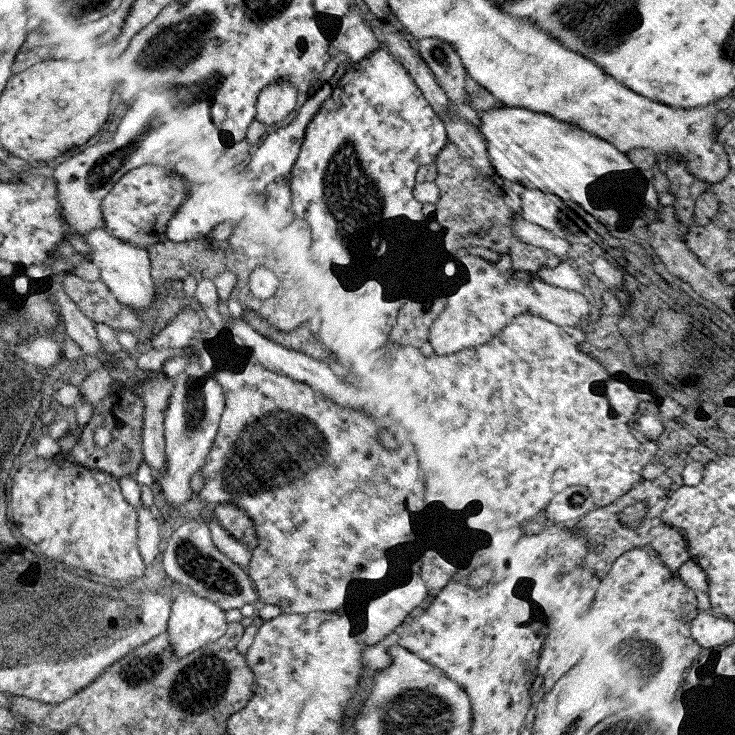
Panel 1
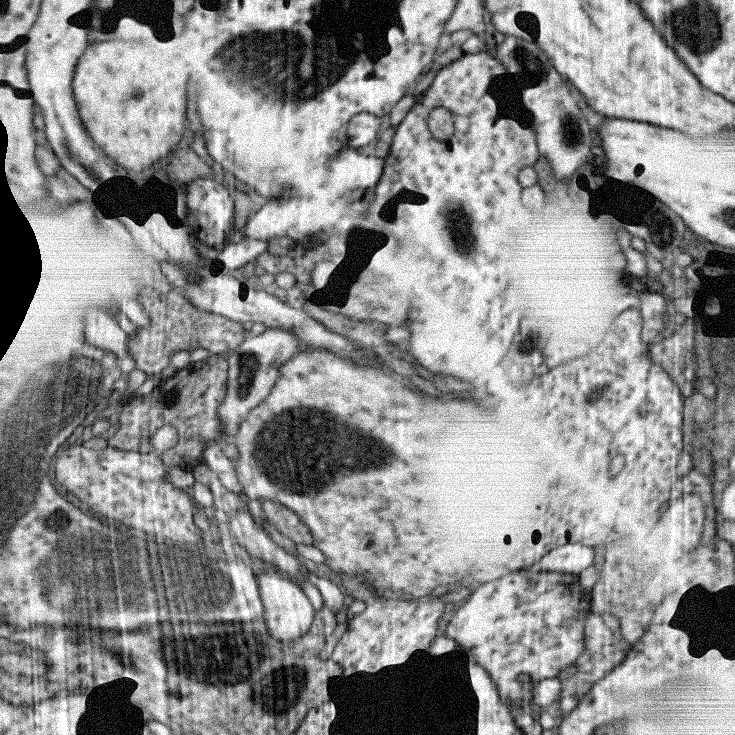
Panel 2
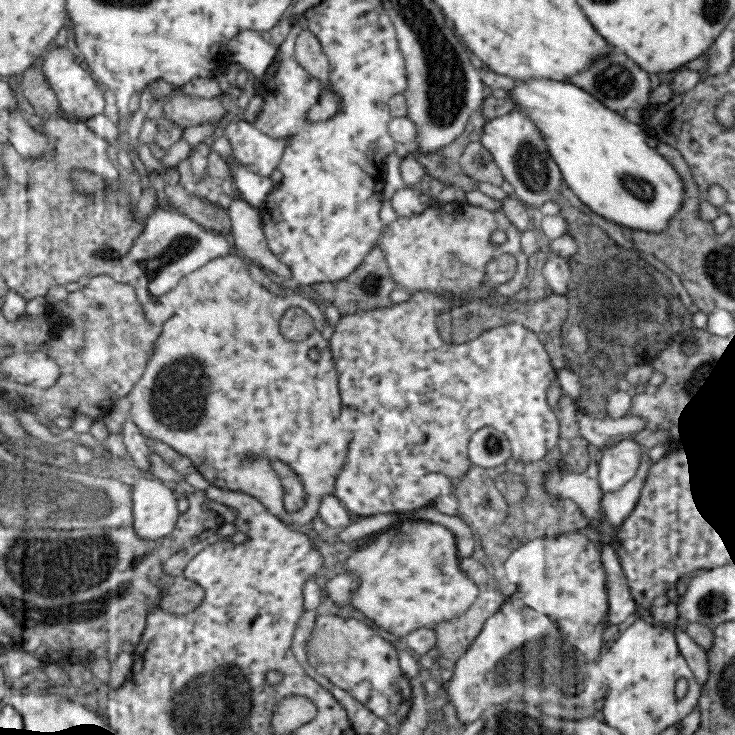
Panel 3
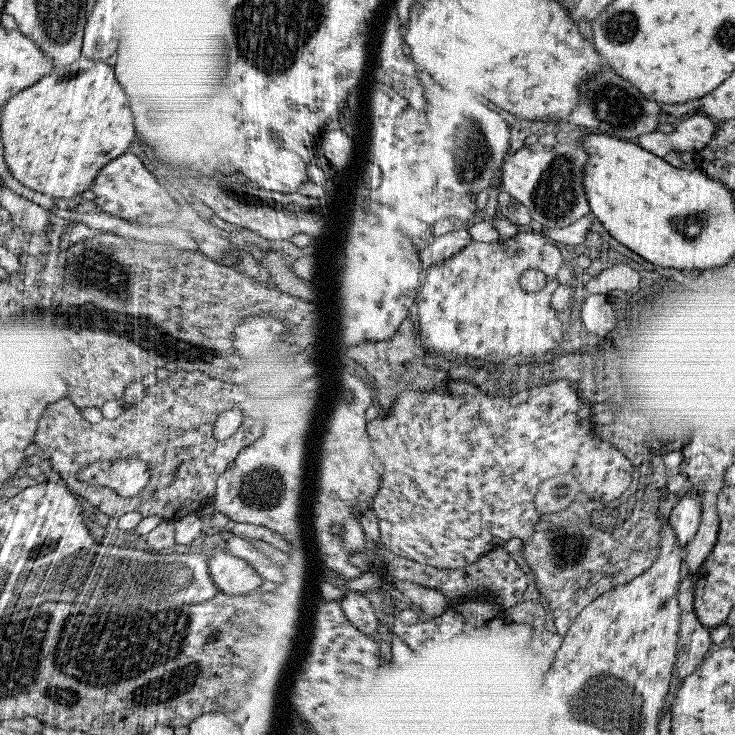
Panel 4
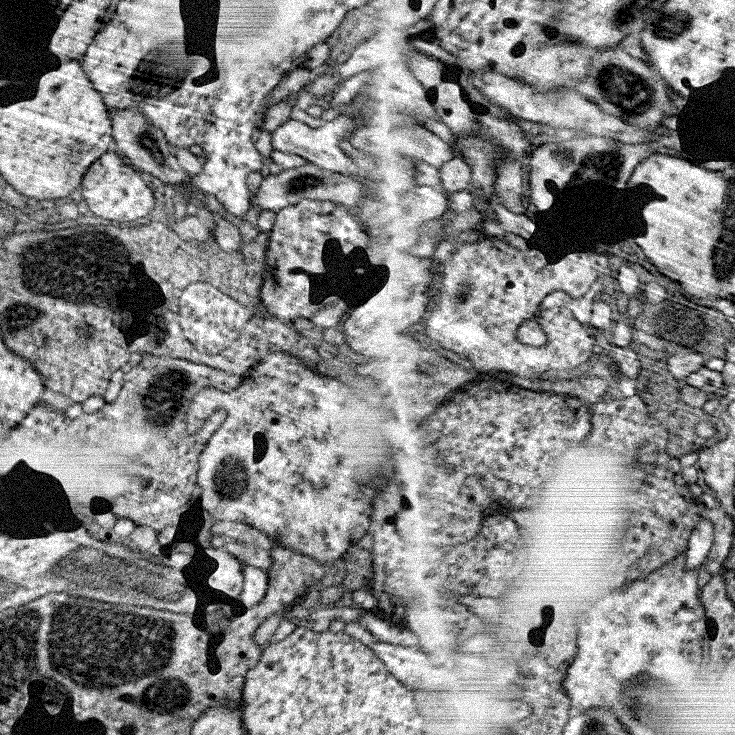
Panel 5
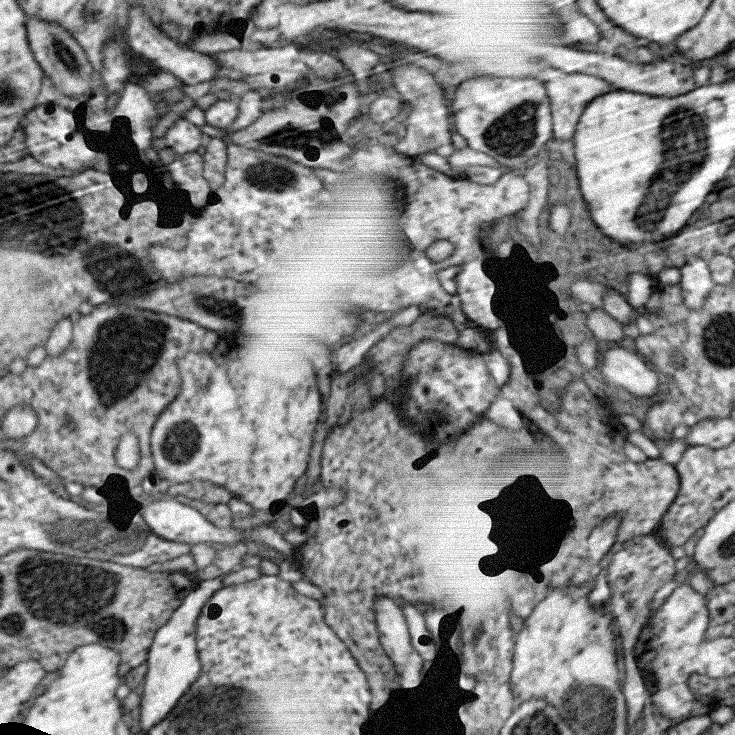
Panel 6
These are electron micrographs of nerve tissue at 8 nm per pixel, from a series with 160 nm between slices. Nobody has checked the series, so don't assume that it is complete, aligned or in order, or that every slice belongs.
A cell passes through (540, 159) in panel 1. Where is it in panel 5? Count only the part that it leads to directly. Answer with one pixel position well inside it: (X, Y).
(717, 237)

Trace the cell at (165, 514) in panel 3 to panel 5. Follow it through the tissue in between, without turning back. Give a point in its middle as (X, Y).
(224, 575)

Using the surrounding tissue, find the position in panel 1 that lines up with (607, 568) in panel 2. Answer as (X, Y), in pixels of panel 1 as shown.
(551, 550)

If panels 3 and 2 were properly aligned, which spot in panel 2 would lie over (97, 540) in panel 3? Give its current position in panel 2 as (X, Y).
(235, 623)

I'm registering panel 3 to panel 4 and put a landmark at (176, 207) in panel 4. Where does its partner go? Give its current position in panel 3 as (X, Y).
(102, 96)

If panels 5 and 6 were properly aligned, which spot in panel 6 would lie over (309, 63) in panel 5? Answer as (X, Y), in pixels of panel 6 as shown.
(249, 40)

